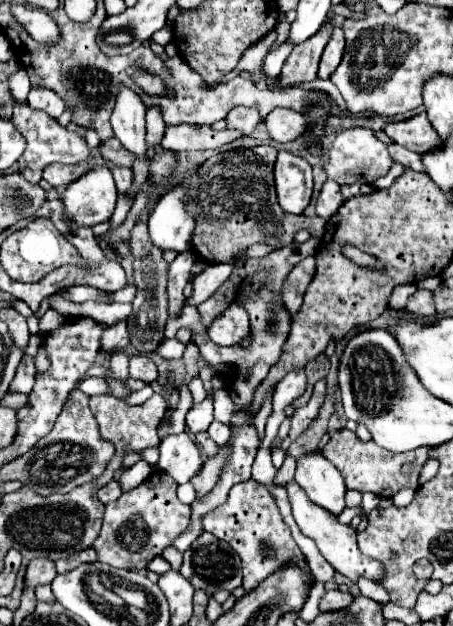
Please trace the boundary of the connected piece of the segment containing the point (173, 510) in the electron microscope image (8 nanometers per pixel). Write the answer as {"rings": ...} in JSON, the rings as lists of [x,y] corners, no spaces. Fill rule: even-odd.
{"rings":[[[154,470],[140,486],[124,492],[116,502],[106,504],[102,530],[94,542],[98,562],[110,564],[114,568],[144,570],[148,562],[162,554],[164,548],[186,530],[190,524],[190,506],[176,498],[176,486],[166,472]]]}

